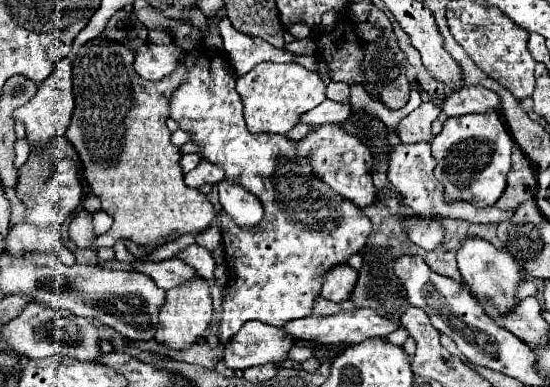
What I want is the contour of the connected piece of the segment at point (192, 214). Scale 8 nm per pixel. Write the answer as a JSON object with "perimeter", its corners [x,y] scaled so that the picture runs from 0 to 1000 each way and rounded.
{"perimeter":[[[178,93],[178,98],[171,98],[171,103],[156,109],[156,114],[131,145],[138,279],[135,279],[135,295],[131,295],[131,310],[127,310],[127,326],[124,326],[120,351],[124,351],[124,362],[135,372],[142,403],[145,403],[145,413],[149,413],[153,465],[160,470],[167,501],[182,512],[185,543],[189,543],[196,558],[207,563],[204,589],[200,589],[193,605],[182,605],[182,610],[175,610],[175,615],[167,620],[167,646],[178,646],[178,641],[185,641],[185,636],[207,636],[207,625],[211,625],[215,615],[233,615],[233,620],[240,620],[240,625],[247,625],[247,630],[255,630],[255,636],[287,636],[287,630],[298,630],[309,605],[349,605],[349,610],[356,610],[356,605],[378,594],[378,589],[396,568],[396,558],[400,558],[400,553],[389,543],[389,532],[371,512],[371,501],[364,501],[356,486],[342,486],[342,481],[335,475],[335,450],[331,450],[331,439],[327,439],[327,429],[324,429],[327,382],[320,382],[320,377],[309,367],[309,336],[305,336],[305,326],[302,326],[302,305],[305,305],[305,284],[309,284],[309,279],[305,279],[305,253],[309,253],[313,233],[331,212],[331,202],[338,202],[338,171],[349,165],[349,145],[345,145],[345,140],[331,140],[327,165],[324,165],[324,176],[316,181],[316,191],[309,191],[309,202],[295,202],[295,207],[287,207],[287,212],[273,212],[273,207],[255,202],[255,196],[247,191],[240,160],[244,160],[244,140],[240,140],[233,124],[222,124],[218,114],[211,114],[211,109],[204,109],[204,103],[189,98],[189,93]]]}

